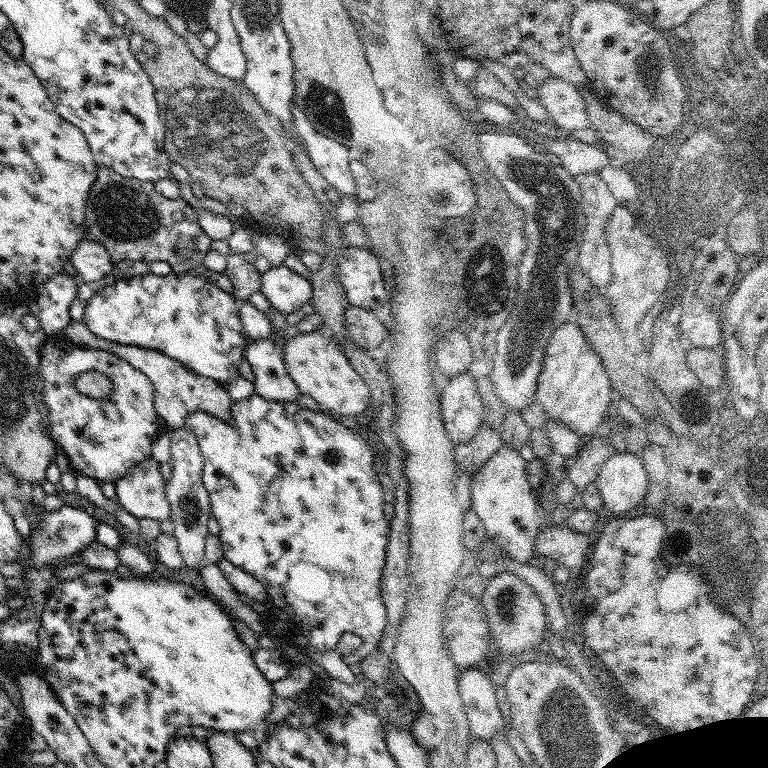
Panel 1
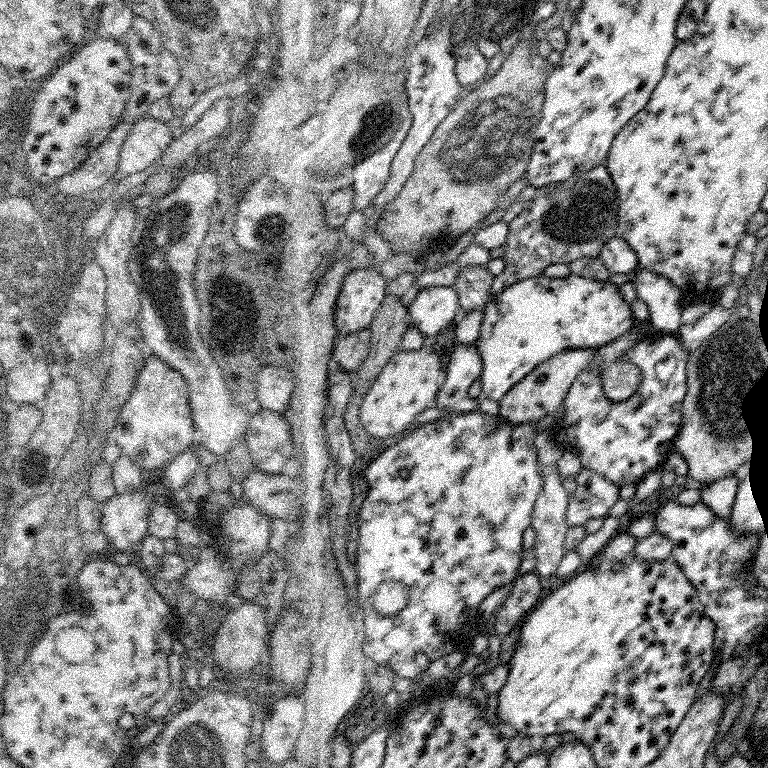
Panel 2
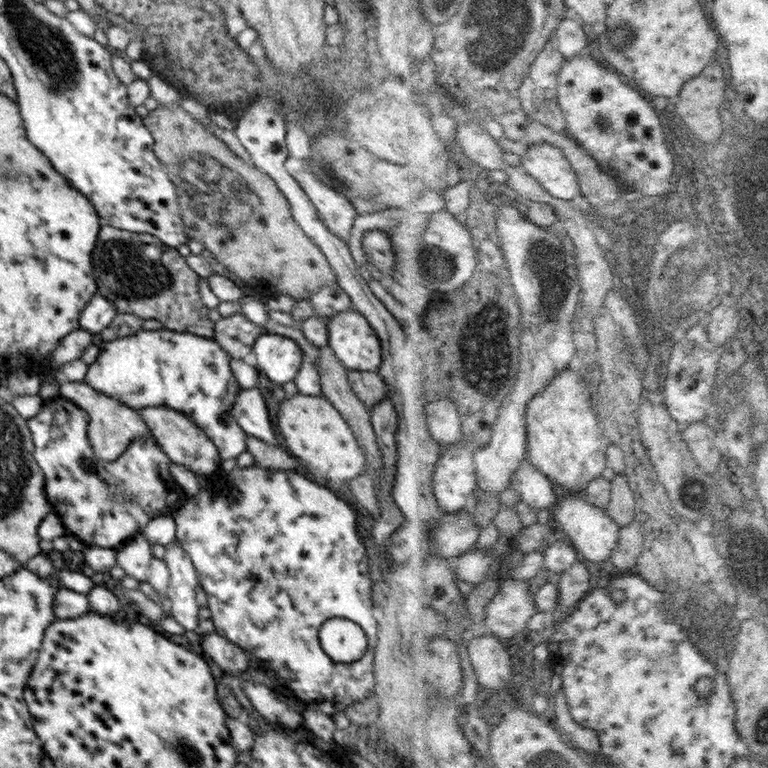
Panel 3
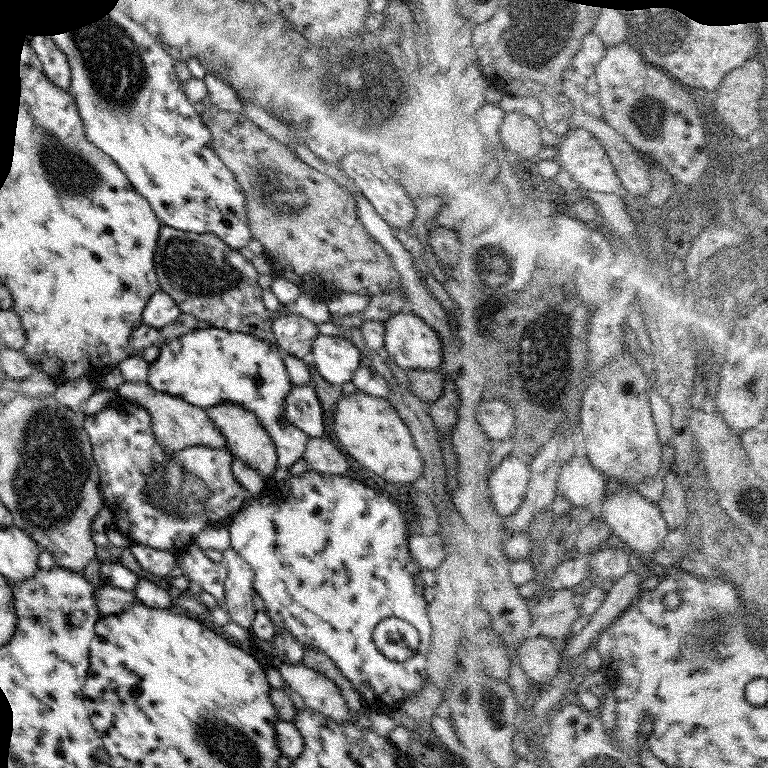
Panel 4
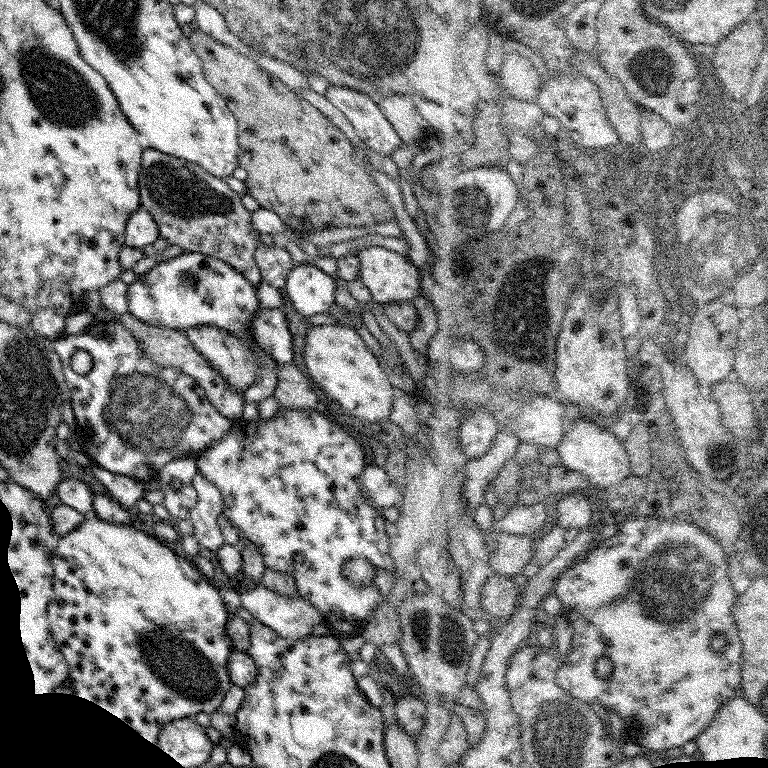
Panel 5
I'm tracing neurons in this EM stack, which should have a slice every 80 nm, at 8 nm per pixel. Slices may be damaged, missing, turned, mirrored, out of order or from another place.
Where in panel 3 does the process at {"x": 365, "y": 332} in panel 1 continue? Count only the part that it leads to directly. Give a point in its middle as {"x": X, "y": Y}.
{"x": 368, "y": 386}

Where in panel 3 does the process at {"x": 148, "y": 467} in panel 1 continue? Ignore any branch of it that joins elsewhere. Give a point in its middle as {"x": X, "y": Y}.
{"x": 135, "y": 556}

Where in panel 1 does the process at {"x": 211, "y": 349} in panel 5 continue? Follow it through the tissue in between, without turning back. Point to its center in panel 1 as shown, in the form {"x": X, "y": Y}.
{"x": 179, "y": 392}

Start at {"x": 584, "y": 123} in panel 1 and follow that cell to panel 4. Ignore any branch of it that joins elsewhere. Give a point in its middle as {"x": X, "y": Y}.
{"x": 582, "y": 154}

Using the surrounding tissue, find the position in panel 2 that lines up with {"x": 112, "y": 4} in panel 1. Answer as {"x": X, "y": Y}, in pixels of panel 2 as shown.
{"x": 579, "y": 5}

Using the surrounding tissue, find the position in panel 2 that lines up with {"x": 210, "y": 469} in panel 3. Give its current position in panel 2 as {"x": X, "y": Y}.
{"x": 510, "y": 417}

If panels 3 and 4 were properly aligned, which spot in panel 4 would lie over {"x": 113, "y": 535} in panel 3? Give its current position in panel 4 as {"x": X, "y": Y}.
{"x": 168, "y": 535}

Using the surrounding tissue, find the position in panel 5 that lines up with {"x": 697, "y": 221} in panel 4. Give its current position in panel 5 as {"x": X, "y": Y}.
{"x": 693, "y": 179}

